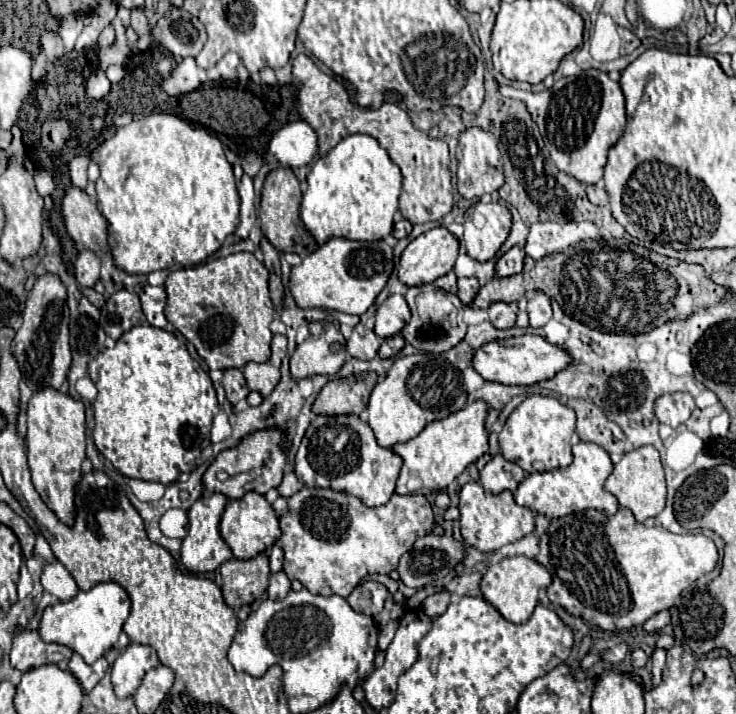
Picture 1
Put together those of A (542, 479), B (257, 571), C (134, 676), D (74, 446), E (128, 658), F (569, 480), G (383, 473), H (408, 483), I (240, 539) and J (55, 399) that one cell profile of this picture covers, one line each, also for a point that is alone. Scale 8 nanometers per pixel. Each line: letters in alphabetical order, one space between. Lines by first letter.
A F
B
C E
D J
G
H
I

